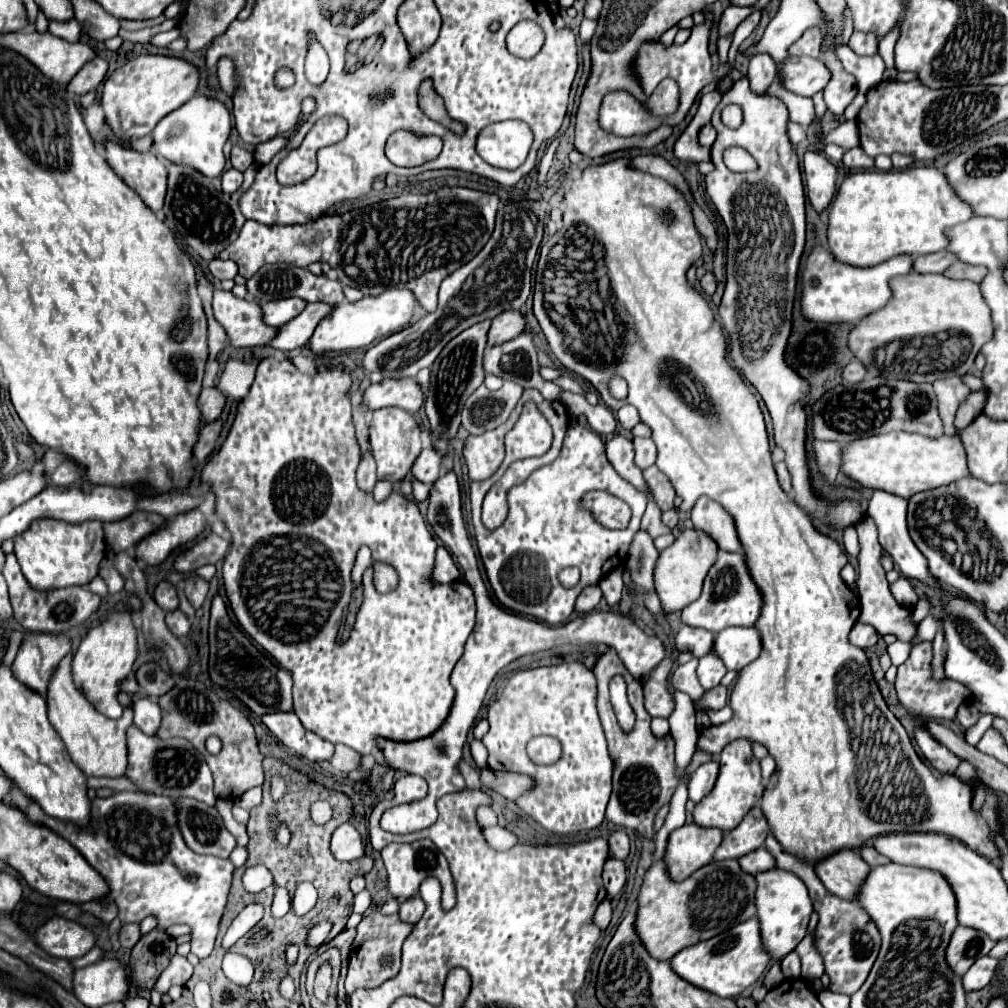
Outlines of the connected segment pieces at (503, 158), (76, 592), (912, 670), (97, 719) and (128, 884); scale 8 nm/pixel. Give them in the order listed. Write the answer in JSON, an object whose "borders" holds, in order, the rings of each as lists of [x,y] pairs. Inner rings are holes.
{"borders":[[[[508,120],[486,126],[478,136],[478,154],[492,166],[516,170],[532,146],[532,132],[524,122]]],[[[6,554],[2,574],[8,582],[14,618],[28,632],[52,632],[52,634],[68,632],[70,628],[84,624],[86,618],[90,618],[92,612],[96,612],[100,606],[100,596],[92,594],[88,588],[56,588],[50,592],[38,592],[36,588],[30,588],[30,584],[22,576],[20,564],[14,554]]],[[[924,642],[912,648],[910,658],[898,666],[898,676],[896,676],[896,692],[898,698],[902,702],[902,706],[914,714],[914,718],[956,718],[956,710],[962,702],[970,700],[970,692],[966,692],[966,686],[952,682],[952,680],[944,680],[944,682],[936,682],[932,680],[932,644]]],[[[72,654],[64,656],[60,664],[56,666],[50,682],[48,682],[48,692],[46,692],[46,702],[48,702],[48,718],[52,726],[58,730],[62,736],[74,764],[86,774],[86,776],[108,776],[108,778],[122,778],[126,776],[126,728],[132,724],[132,710],[126,708],[122,718],[110,720],[102,716],[100,712],[94,712],[90,708],[90,702],[78,688],[74,688],[72,674],[70,674],[70,664],[72,664]]],[[[12,782],[12,790],[4,796],[4,802],[22,810],[26,818],[32,820],[34,824],[48,826],[52,832],[66,838],[74,848],[82,852],[82,856],[108,880],[112,888],[112,898],[116,900],[120,910],[118,914],[120,922],[140,922],[146,916],[154,914],[158,918],[158,928],[164,930],[172,924],[188,924],[192,928],[192,952],[196,952],[200,960],[210,956],[218,934],[220,918],[228,904],[228,892],[236,866],[230,860],[190,852],[178,826],[178,804],[174,798],[142,794],[142,792],[116,792],[108,798],[96,798],[90,802],[90,824],[86,832],[70,832],[70,824],[46,816],[34,800],[24,796],[24,792],[16,786],[16,782]]]]}

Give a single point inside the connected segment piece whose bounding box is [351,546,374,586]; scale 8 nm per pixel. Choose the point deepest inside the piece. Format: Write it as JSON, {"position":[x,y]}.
{"position":[363,560]}

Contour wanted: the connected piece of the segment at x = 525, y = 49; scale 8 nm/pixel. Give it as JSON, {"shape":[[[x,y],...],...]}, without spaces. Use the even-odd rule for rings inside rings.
{"shape":[[[530,20],[518,22],[506,36],[506,48],[520,58],[532,58],[544,44],[544,30]]]}

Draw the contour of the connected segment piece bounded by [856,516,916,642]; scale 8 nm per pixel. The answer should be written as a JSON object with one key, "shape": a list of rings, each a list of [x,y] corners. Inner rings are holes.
{"shape":[[[864,516],[858,524],[858,540],[860,540],[860,554],[858,554],[858,590],[860,590],[860,618],[858,622],[862,624],[870,624],[876,628],[876,632],[886,632],[886,634],[896,634],[898,640],[912,640],[916,634],[916,624],[912,624],[910,620],[910,610],[900,606],[892,592],[888,590],[888,580],[886,580],[886,572],[880,566],[880,558],[882,558],[882,546],[878,542],[876,536],[876,526],[874,520],[870,516]]]}

